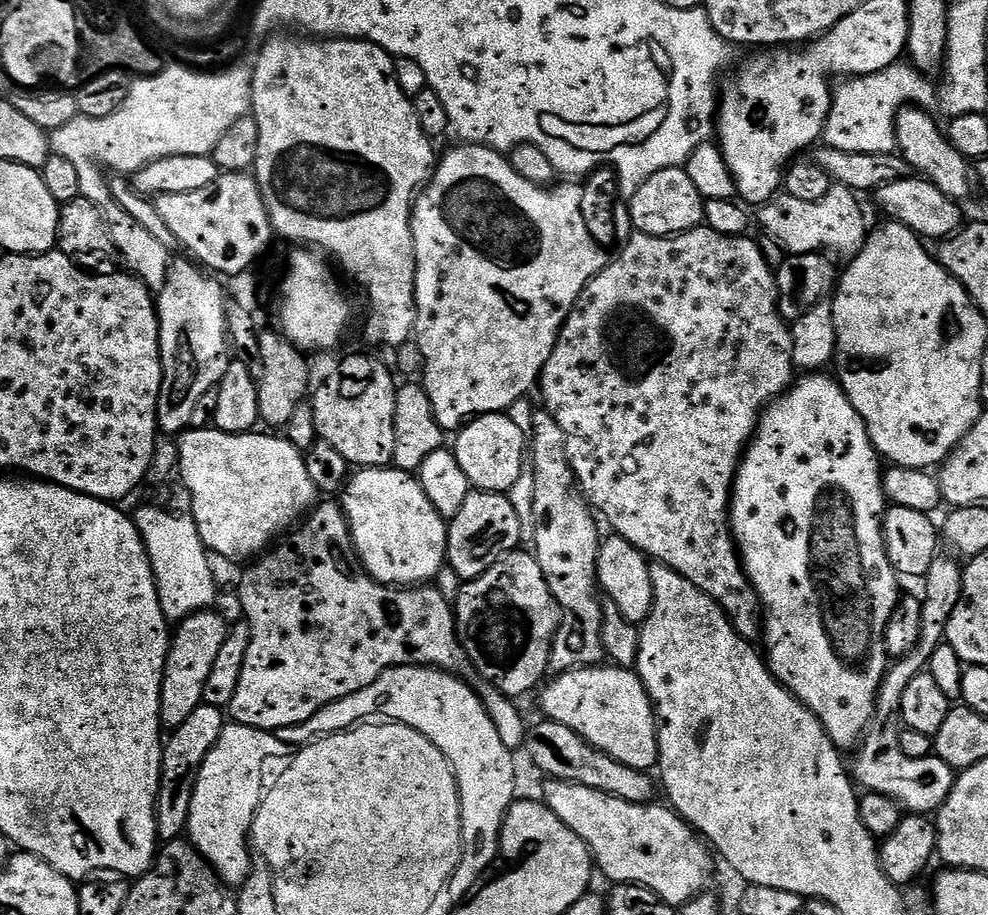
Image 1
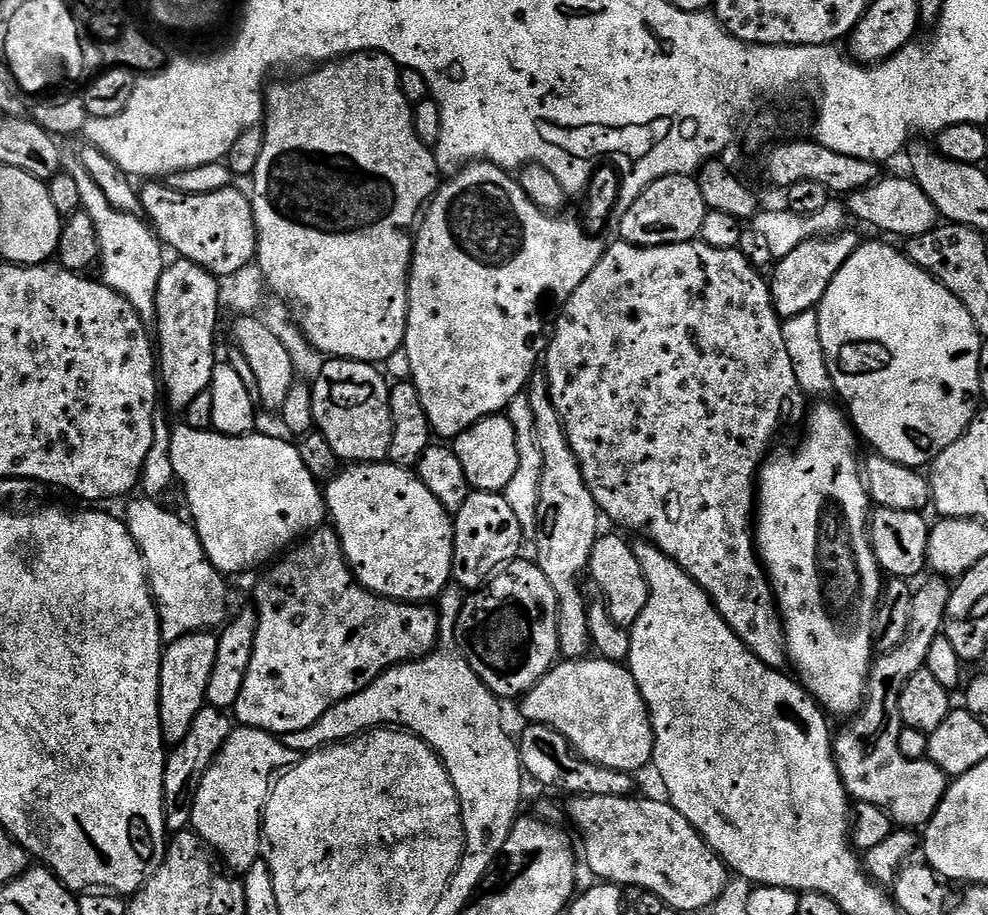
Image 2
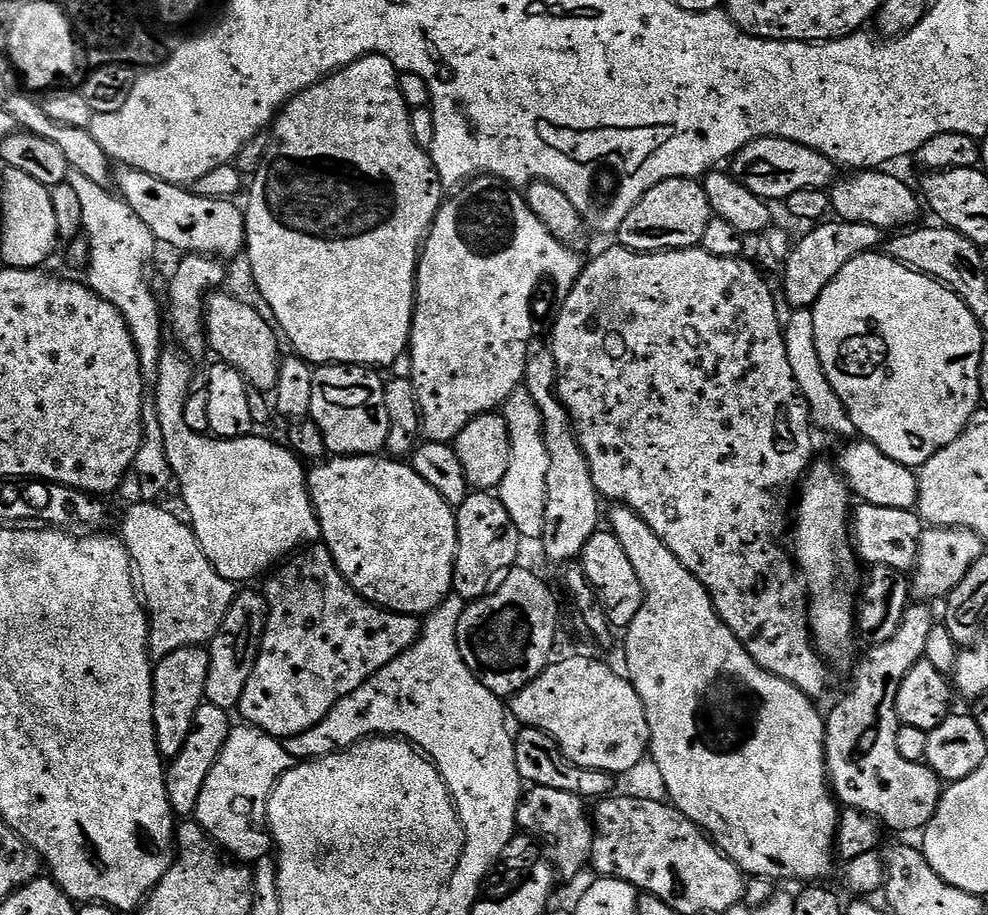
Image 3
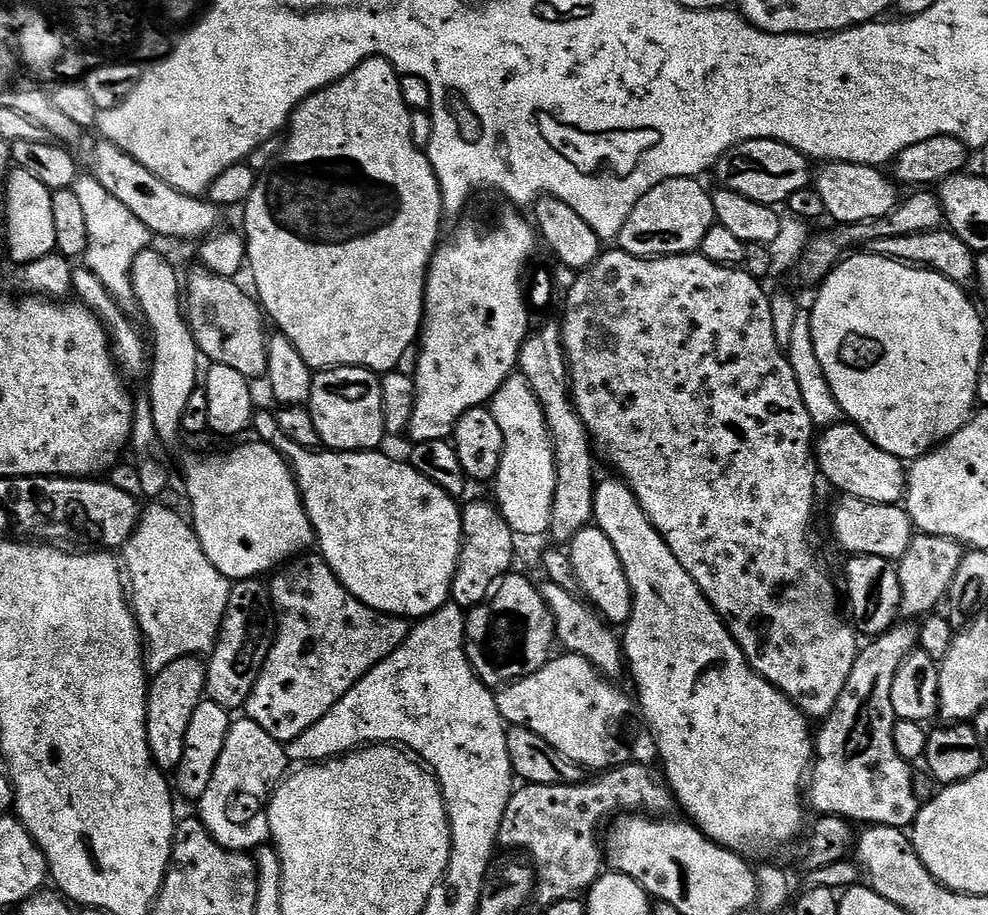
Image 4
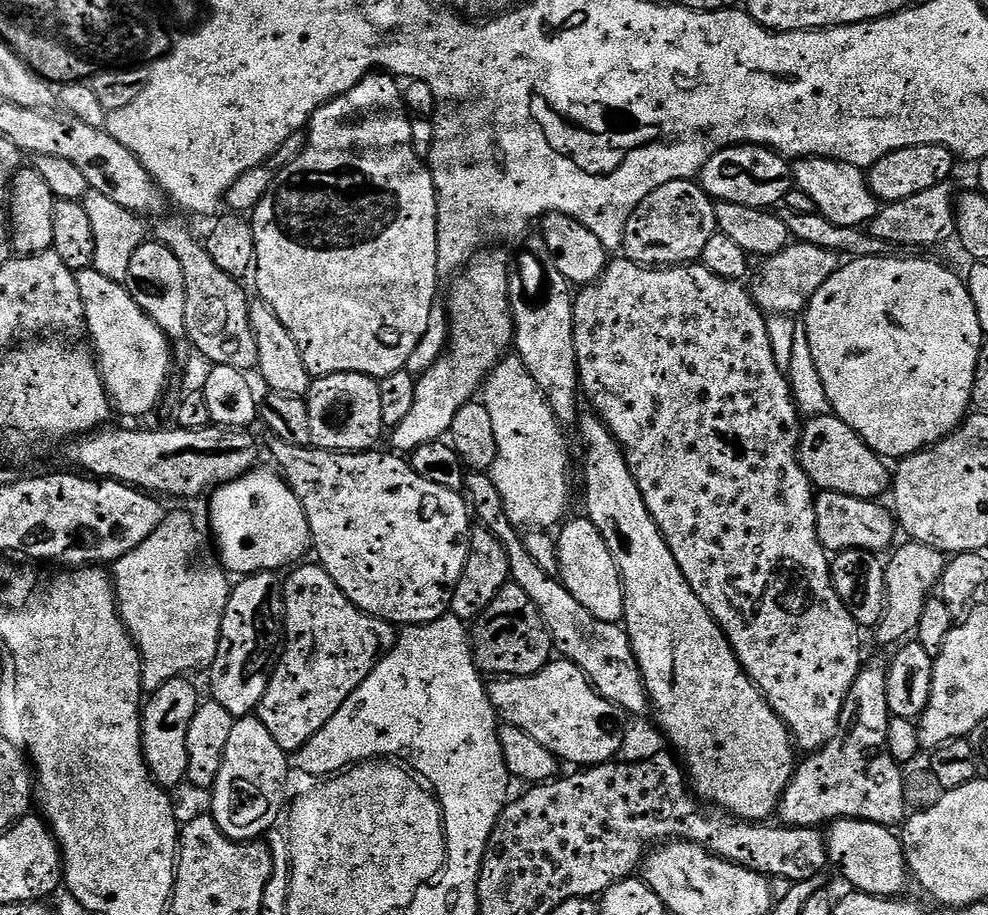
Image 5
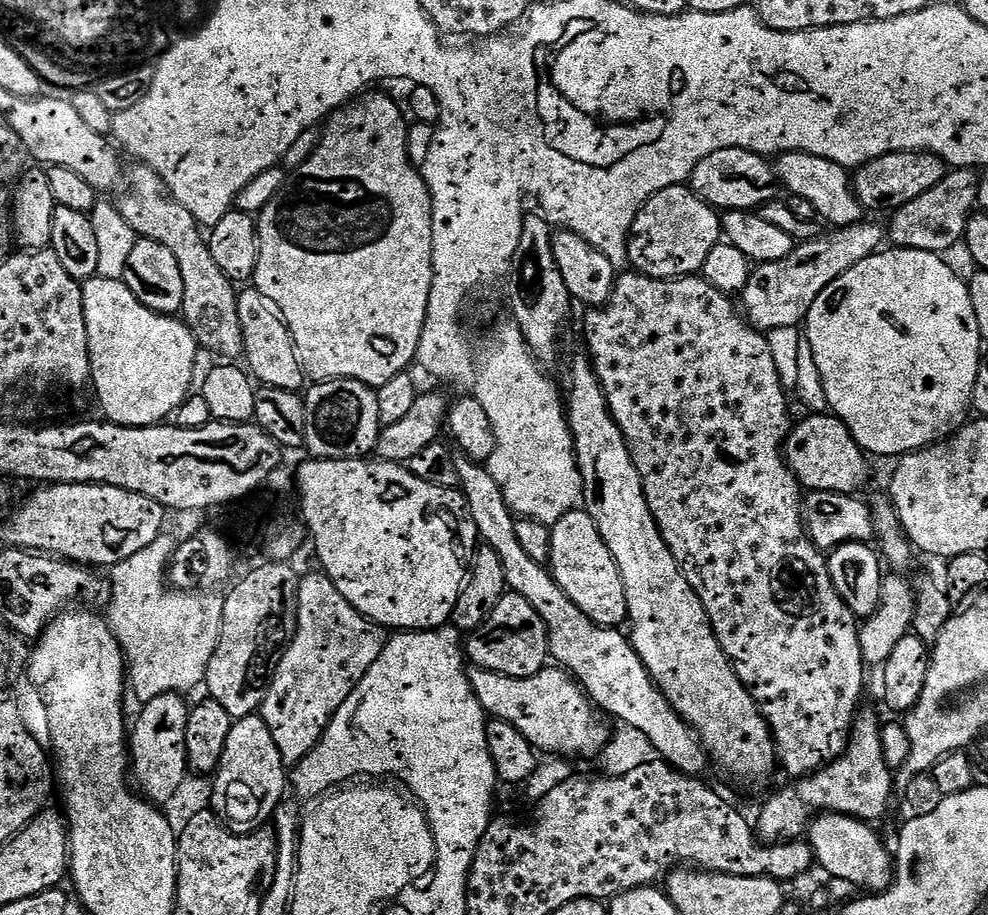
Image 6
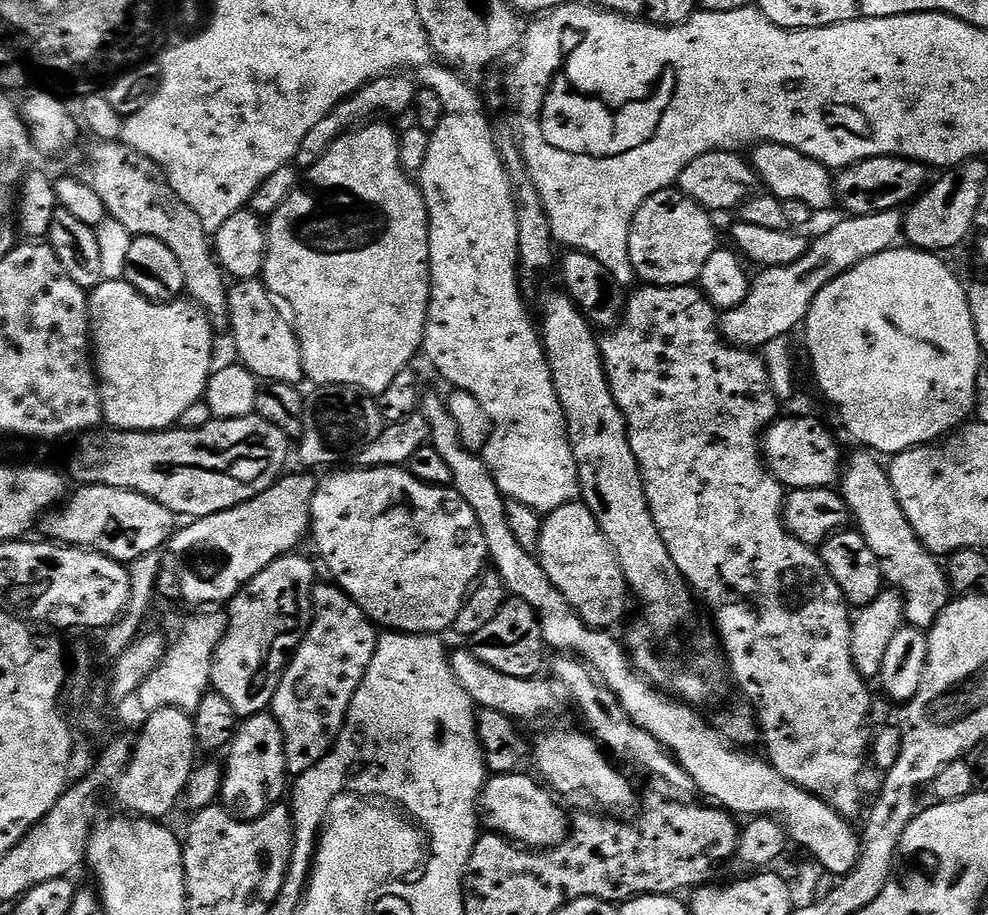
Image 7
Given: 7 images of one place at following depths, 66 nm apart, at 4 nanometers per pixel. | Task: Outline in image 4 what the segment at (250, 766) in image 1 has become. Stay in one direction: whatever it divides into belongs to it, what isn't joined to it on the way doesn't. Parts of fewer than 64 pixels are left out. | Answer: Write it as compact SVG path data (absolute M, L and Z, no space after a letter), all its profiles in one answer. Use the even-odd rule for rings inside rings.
M247 718L233 719L214 778L198 802L198 818L223 848L229 848L231 852L251 853L252 848L259 844L269 843L272 834L267 813L270 789L274 782L285 779L288 767L290 761L281 741L270 738L258 722Z

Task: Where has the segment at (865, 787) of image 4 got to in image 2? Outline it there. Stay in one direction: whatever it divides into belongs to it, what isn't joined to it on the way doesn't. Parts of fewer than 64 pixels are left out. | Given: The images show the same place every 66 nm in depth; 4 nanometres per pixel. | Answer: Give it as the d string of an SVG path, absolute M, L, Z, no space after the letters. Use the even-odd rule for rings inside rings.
M931 578L912 593L910 622L904 640L897 648L877 655L868 671L868 690L860 711L851 717L849 728L834 736L834 759L849 797L856 802L878 806L897 825L916 830L927 825L938 810L950 783L944 771L931 760L911 760L898 750L900 737L900 695L906 682L918 674L930 654L930 645L944 631L944 615L952 597L953 585L944 578Z

